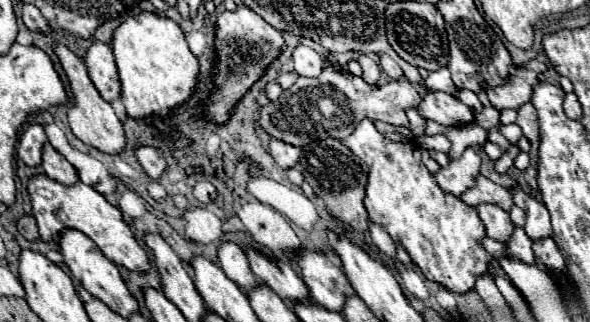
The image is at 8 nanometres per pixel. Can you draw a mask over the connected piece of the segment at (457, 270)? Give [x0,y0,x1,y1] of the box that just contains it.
[341,118,489,292]

